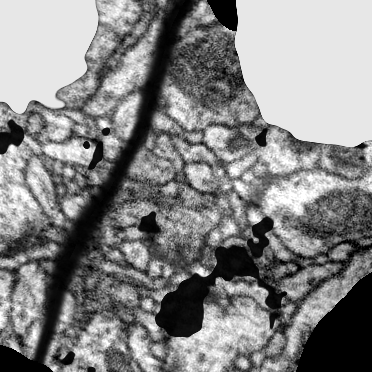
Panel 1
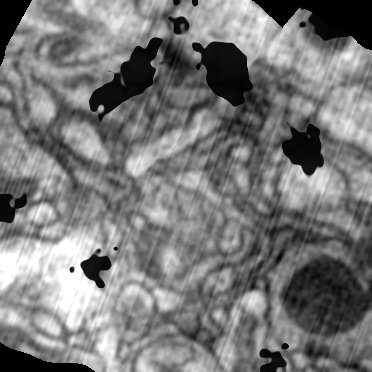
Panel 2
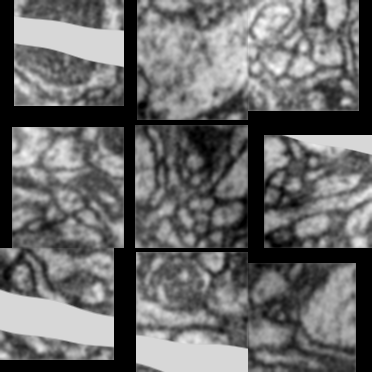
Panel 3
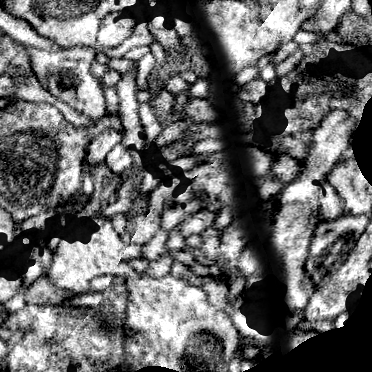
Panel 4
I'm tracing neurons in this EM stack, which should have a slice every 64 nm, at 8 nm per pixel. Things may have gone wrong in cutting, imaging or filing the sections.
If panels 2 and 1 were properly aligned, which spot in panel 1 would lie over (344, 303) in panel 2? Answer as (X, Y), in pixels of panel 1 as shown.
(217, 52)

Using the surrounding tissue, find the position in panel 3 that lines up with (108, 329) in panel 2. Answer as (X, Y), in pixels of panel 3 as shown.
(340, 12)

